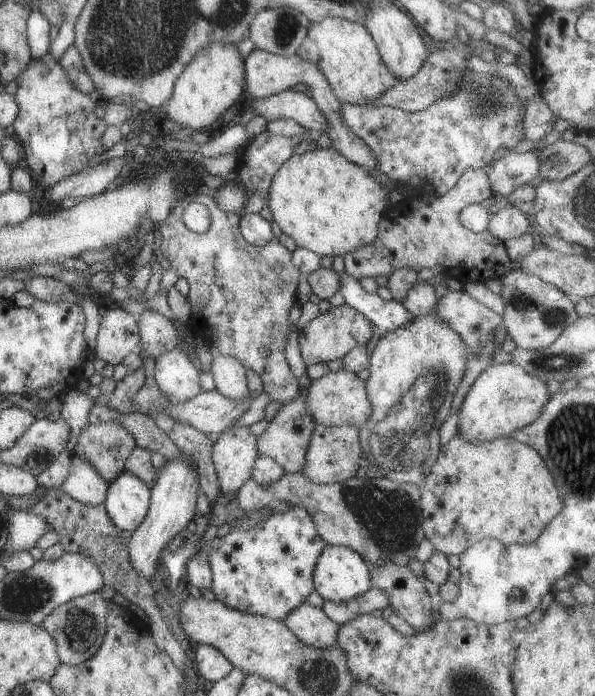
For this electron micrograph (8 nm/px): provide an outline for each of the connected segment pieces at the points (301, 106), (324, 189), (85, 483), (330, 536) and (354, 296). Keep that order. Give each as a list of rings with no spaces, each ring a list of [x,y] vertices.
[[[288,89],[265,99],[251,99],[244,96],[240,102],[241,110],[249,108],[257,116],[264,116],[267,122],[276,118],[288,118],[305,131],[314,134],[327,132],[325,116],[319,112],[311,97],[305,96],[303,91],[295,92]]]
[[[317,148],[293,155],[277,168],[265,206],[269,207],[281,233],[293,239],[296,247],[303,247],[319,257],[343,257],[375,240],[379,220],[388,206],[389,192],[389,184],[377,182],[337,150]]]
[[[75,455],[71,457],[65,481],[57,486],[63,494],[89,507],[103,504],[107,488],[108,484],[95,472],[95,468]]]
[[[284,473],[275,484],[271,486],[257,486],[253,480],[247,480],[236,492],[235,502],[241,512],[253,512],[279,500],[293,506],[301,506],[309,512],[315,524],[317,534],[326,545],[341,545],[357,552],[360,558],[370,566],[377,564],[396,564],[407,567],[407,562],[415,559],[419,543],[424,538],[421,530],[421,512],[418,505],[420,487],[415,484],[395,484],[389,480],[379,478],[354,478],[350,477],[342,483],[313,484],[303,478],[303,474]]]
[[[339,272],[339,292],[345,300],[344,305],[351,306],[359,314],[365,316],[372,326],[385,334],[391,330],[397,330],[413,320],[413,316],[395,300],[385,301],[376,293],[367,293],[358,280],[347,276],[345,272]]]

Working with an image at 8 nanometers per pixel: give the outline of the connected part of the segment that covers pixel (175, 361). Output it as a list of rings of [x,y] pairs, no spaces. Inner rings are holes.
[[[173,348],[154,359],[155,383],[169,402],[185,402],[201,393],[200,371],[189,362],[189,358],[181,350]]]

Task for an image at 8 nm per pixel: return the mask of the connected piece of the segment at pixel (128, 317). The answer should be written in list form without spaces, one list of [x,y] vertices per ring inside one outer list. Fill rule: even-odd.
[[[117,307],[101,312],[94,356],[113,366],[140,344],[135,316]]]

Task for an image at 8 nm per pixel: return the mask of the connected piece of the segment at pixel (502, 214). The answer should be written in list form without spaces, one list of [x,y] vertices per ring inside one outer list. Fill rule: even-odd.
[[[507,204],[488,218],[486,230],[489,230],[499,241],[515,239],[532,230],[530,215],[523,214],[513,205]]]

